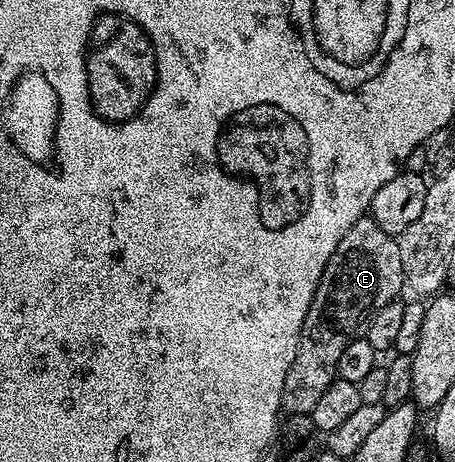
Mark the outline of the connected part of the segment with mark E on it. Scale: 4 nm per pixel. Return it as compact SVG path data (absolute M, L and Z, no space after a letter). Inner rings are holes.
M372 217L355 221L351 229L347 229L343 241L339 241L339 249L331 253L331 261L323 269L323 277L315 289L315 297L311 301L311 309L307 309L307 317L303 321L303 329L299 337L299 345L295 349L295 361L291 361L291 369L287 369L287 381L283 381L281 394L282 408L290 415L312 415L315 404L327 385L337 378L337 362L339 353L351 345L351 341L362 338L368 332L369 320L383 305L394 302L397 295L405 287L403 261L399 258L399 245L394 236L383 233Z

